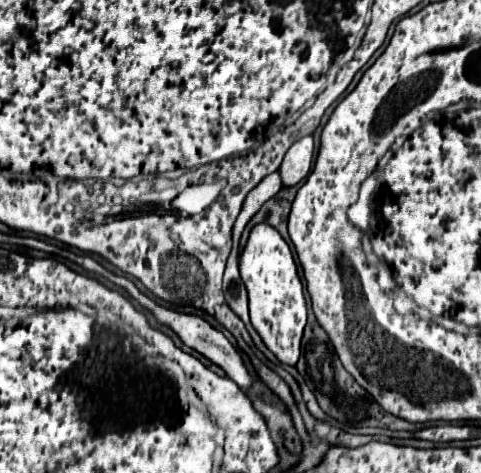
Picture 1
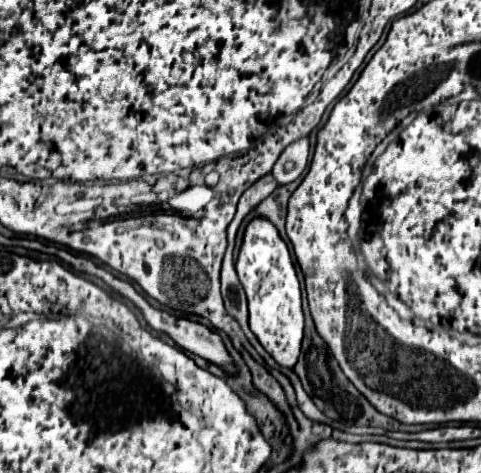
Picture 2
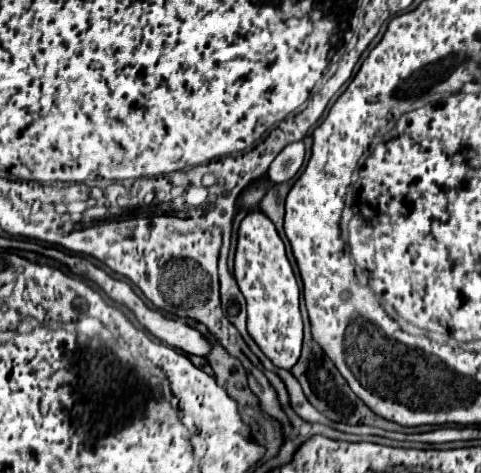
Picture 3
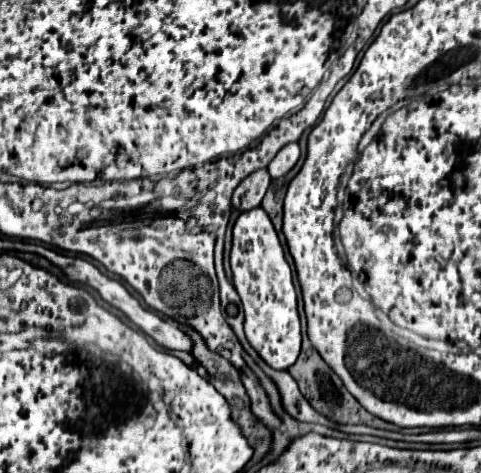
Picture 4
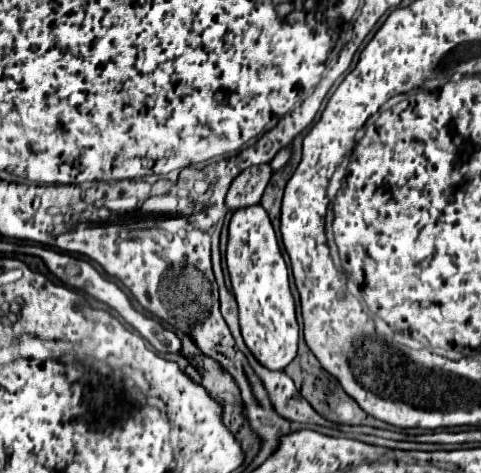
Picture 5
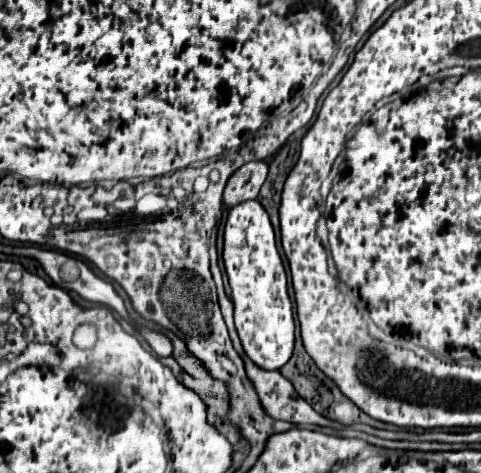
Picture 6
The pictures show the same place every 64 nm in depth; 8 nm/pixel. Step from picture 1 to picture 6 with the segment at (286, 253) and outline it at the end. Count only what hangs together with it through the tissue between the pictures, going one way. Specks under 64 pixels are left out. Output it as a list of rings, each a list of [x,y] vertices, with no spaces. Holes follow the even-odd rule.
[[[258,200],[242,202],[234,206],[228,214],[226,228],[224,228],[224,266],[228,274],[228,282],[232,288],[232,302],[234,302],[234,320],[236,330],[242,340],[244,352],[252,358],[254,364],[258,364],[264,370],[280,370],[294,352],[294,312],[292,312],[292,300],[288,296],[288,278],[282,264],[282,258],[276,248],[274,228],[270,224],[270,218],[262,204]]]

